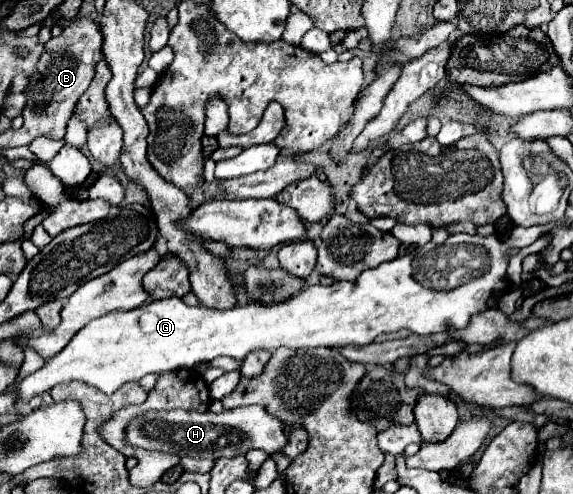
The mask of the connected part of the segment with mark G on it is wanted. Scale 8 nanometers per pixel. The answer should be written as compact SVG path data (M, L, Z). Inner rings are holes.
M538 225L538 227L514 227L508 239L500 239L498 235L468 235L456 233L448 235L442 245L422 245L414 247L402 257L396 257L390 263L382 263L370 271L364 271L356 281L334 281L330 287L324 285L304 285L300 293L288 297L288 301L280 303L246 303L236 305L232 309L210 309L204 305L188 307L182 299L170 297L160 301L144 303L132 311L114 311L106 317L94 319L90 325L80 329L74 339L52 359L44 363L42 369L28 375L16 389L18 405L22 401L30 401L30 397L50 391L54 385L62 381L84 381L88 385L98 387L106 395L112 395L118 385L128 381L140 381L148 373L158 371L178 371L190 369L198 363L210 363L216 357L234 357L242 361L254 349L276 351L278 347L300 349L300 347L342 347L354 345L356 349L370 345L380 333L394 333L400 329L408 329L410 333L428 335L428 333L444 333L448 327L464 329L470 323L470 317L488 309L490 299L498 299L508 289L506 267L508 267L508 251L518 247L528 247L534 243L544 231L554 225Z

